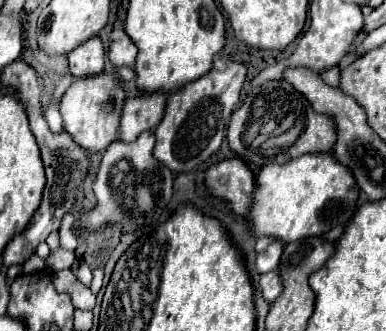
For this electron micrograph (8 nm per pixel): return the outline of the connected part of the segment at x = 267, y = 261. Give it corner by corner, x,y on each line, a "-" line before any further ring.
274,240
264,252
260,252
256,256
256,270
260,274
270,272
270,270
276,270
278,268
278,262
280,262
280,256
282,256
282,248
284,248
284,244
280,240

